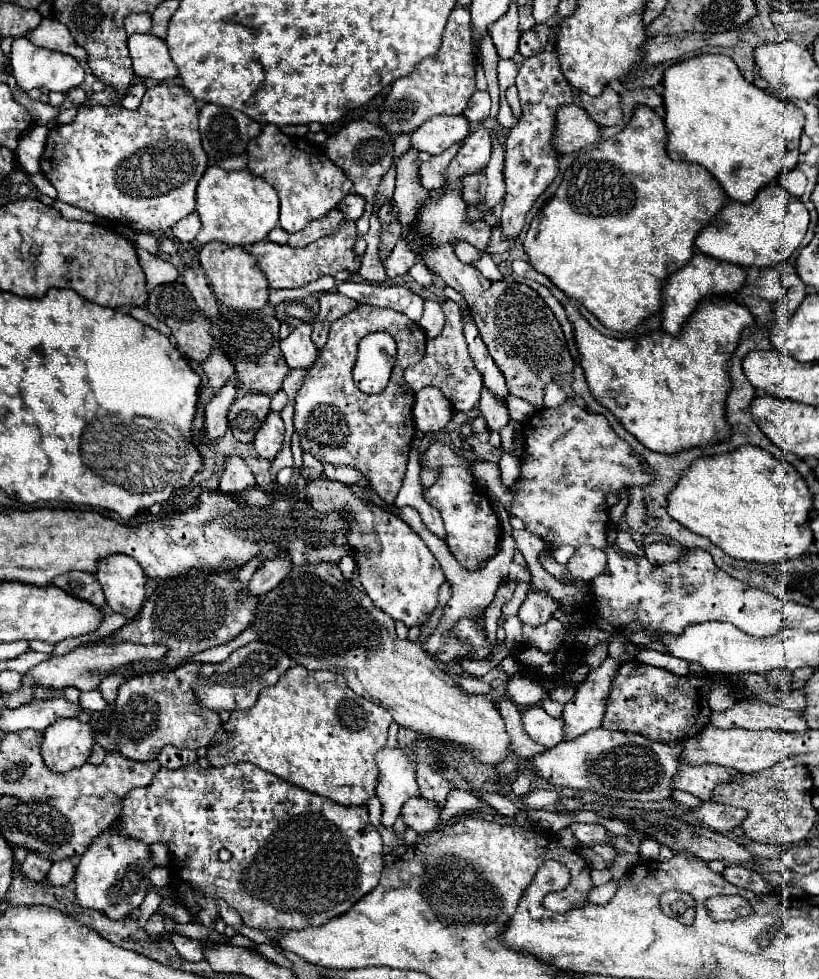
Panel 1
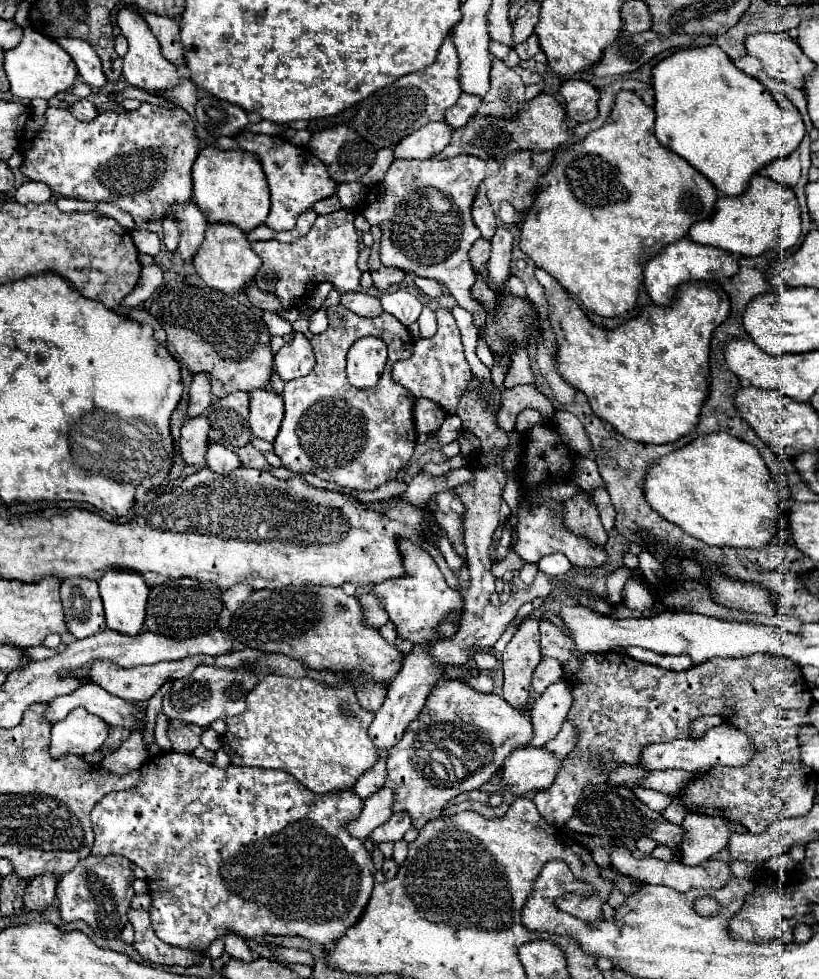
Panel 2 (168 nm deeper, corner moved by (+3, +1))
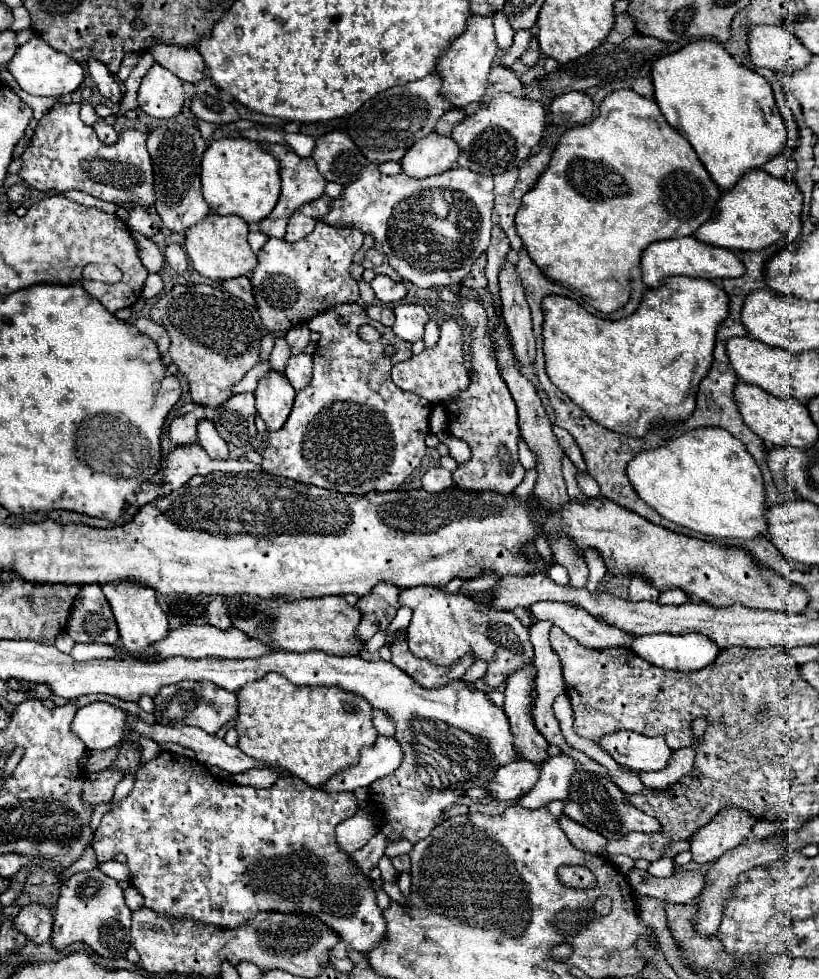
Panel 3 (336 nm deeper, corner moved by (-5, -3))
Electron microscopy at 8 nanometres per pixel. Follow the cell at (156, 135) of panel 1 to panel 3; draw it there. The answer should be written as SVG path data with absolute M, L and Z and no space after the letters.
M58 102L38 122L30 144L20 156L22 168L18 170L18 176L40 192L80 190L114 204L134 202L138 206L148 206L154 204L156 196L152 190L154 174L146 138L148 134L144 132L126 130L114 146L106 146L98 140L96 132L80 120L78 104Z

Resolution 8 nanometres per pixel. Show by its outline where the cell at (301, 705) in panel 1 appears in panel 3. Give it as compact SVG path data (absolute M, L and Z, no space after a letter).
M268 674L256 684L246 684L238 694L238 748L272 766L282 766L312 788L358 762L362 746L372 746L378 732L372 724L372 706L342 688L292 686L280 674Z

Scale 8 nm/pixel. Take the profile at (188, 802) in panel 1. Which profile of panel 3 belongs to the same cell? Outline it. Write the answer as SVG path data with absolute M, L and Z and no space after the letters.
M160 752L156 758L148 760L146 764L140 764L140 768L136 772L134 788L130 790L130 794L126 798L118 800L118 802L112 802L110 810L102 816L102 824L94 832L92 848L96 850L98 862L112 860L118 852L124 852L128 856L130 884L144 896L144 904L148 908L152 908L154 912L160 912L160 914L166 914L166 916L172 916L172 918L190 916L198 922L214 924L214 926L220 926L220 928L236 928L242 922L252 920L258 912L302 910L302 912L314 914L318 920L322 920L324 924L334 928L338 932L340 940L348 942L358 952L370 952L372 948L376 948L384 942L384 938L386 938L386 920L382 916L382 910L376 904L376 894L370 886L370 880L356 870L356 866L352 864L352 860L346 852L340 852L336 848L336 834L334 834L334 828L342 820L354 816L356 810L358 810L358 806L356 806L356 798L354 798L352 792L338 792L338 794L320 792L316 788L310 788L308 784L304 784L296 776L278 778L274 786L264 788L264 790L256 790L256 788L250 788L250 786L238 786L238 784L232 784L228 780L212 776L208 772L208 768L204 764L200 764L198 760L192 760L192 758L186 758L186 756L176 756L174 752Z

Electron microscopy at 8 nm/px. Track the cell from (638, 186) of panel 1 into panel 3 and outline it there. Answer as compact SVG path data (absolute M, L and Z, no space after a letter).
M614 90L612 94L608 94L602 104L600 104L600 114L584 124L584 126L576 126L576 128L570 128L568 132L564 132L554 148L554 154L552 154L552 160L548 164L548 168L542 172L540 180L534 184L532 190L528 190L522 198L522 204L516 212L516 218L514 218L514 224L516 224L516 232L518 236L522 238L524 242L524 248L528 250L530 258L536 262L536 266L552 280L552 282L558 282L562 286L570 286L574 290L578 290L584 300L600 310L600 312L612 312L612 310L618 310L626 300L628 300L628 292L630 292L630 282L628 282L628 272L638 266L640 262L640 256L642 256L642 250L656 242L656 240L668 240L668 238L680 238L680 236L692 236L694 230L704 224L706 220L710 220L712 216L712 210L716 208L716 202L720 198L720 188L714 184L714 180L708 176L706 168L700 164L694 148L688 144L688 140L684 136L680 136L666 120L664 116L660 114L660 108L654 100L648 100L640 94L636 94L634 90Z

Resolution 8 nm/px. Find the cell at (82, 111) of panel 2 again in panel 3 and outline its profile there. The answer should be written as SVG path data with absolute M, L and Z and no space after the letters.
M102 118L96 122L94 130L96 130L98 138L100 138L104 144L108 144L108 146L116 144L116 140L118 140L118 132L116 132L112 126L108 126L108 124L106 124Z

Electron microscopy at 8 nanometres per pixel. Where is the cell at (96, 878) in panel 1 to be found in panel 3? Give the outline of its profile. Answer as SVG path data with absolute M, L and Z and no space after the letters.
M98 868L74 874L60 888L50 944L60 952L74 942L88 944L102 958L126 956L130 948L130 908L124 902L124 892L114 878L108 878Z

